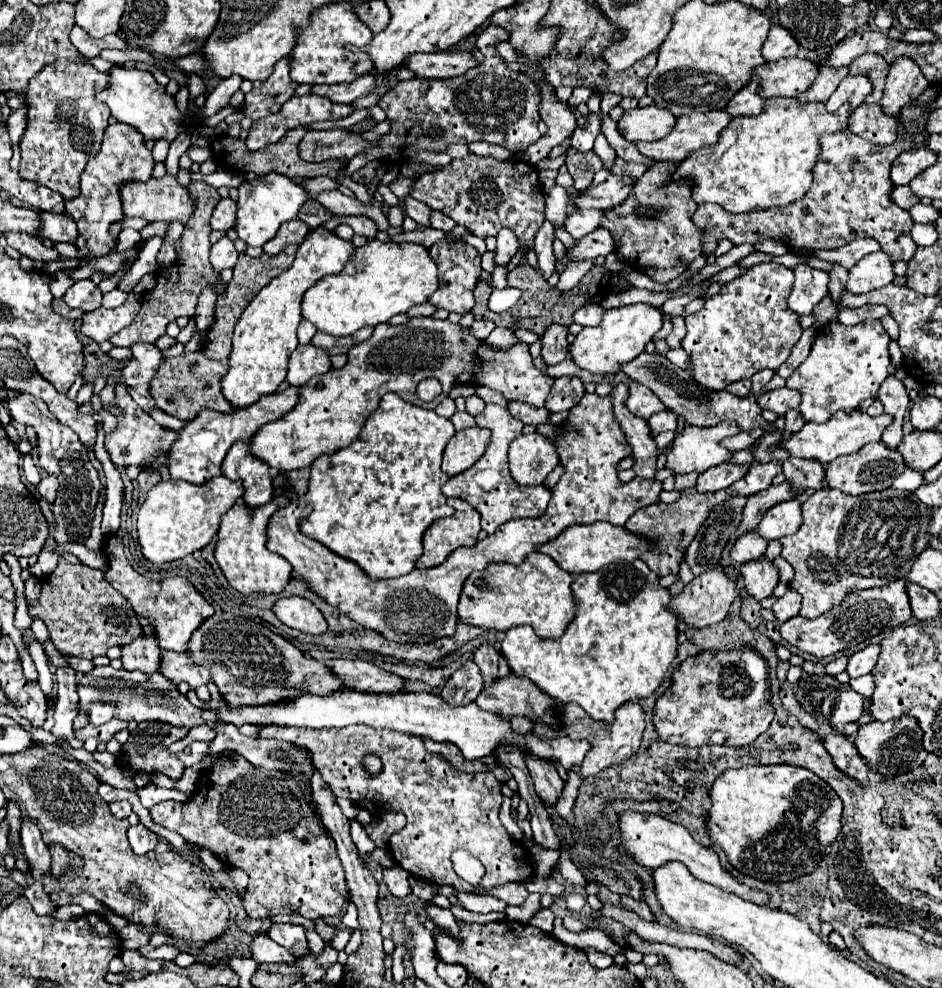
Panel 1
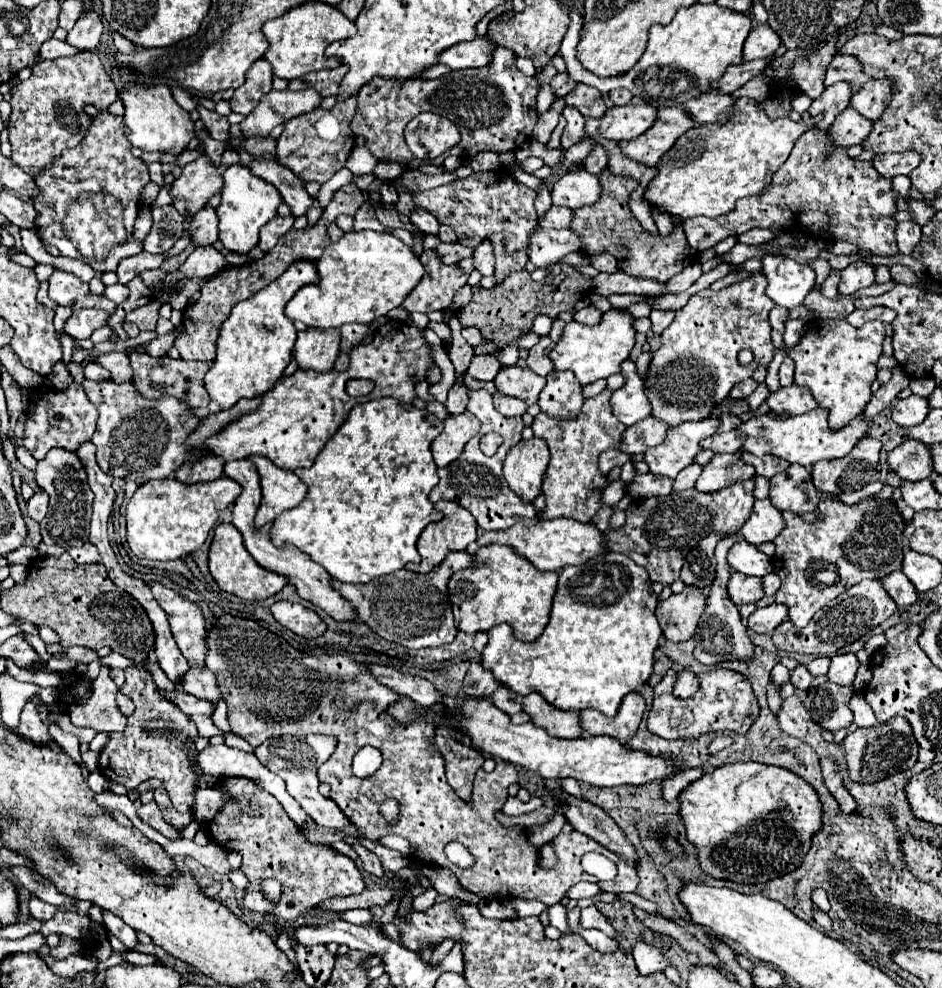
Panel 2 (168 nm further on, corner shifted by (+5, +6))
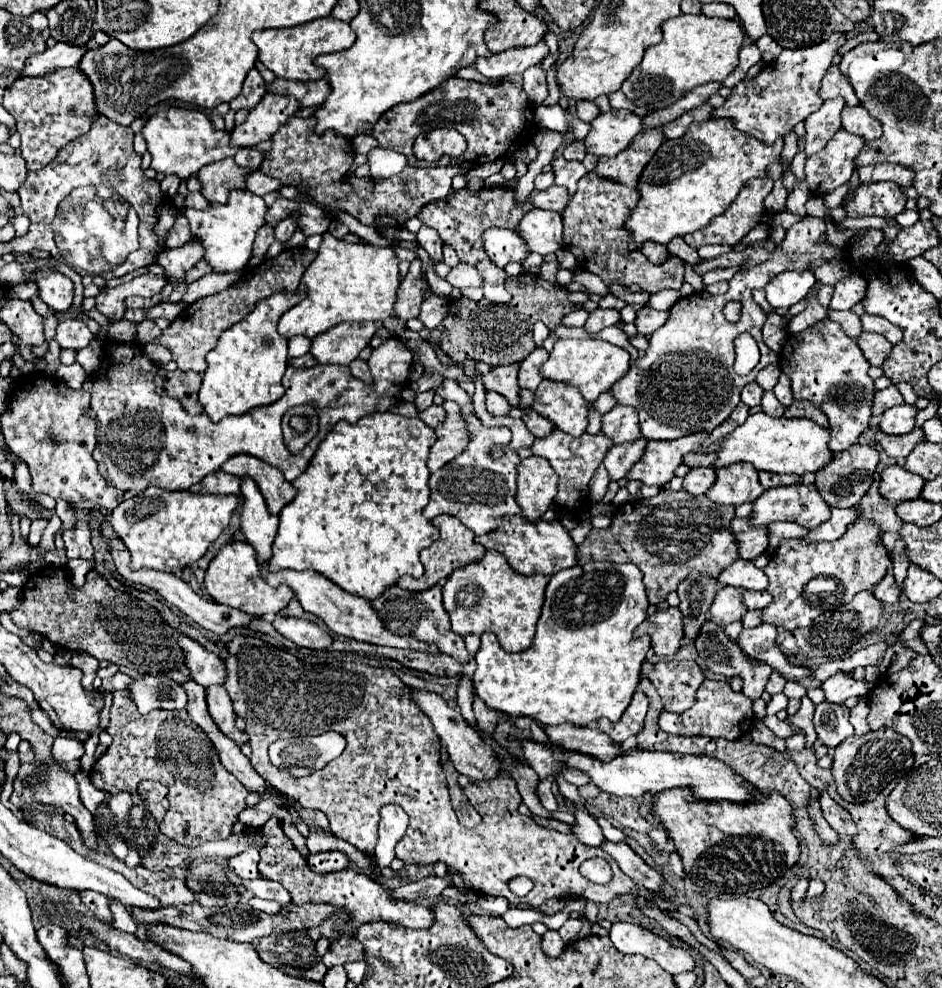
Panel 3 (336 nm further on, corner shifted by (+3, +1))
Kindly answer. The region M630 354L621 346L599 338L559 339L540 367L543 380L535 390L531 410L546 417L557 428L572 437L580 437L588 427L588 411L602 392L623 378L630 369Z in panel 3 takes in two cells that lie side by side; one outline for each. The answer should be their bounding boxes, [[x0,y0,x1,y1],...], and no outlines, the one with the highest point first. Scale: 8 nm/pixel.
[[540,338,630,405],[530,378,591,437]]

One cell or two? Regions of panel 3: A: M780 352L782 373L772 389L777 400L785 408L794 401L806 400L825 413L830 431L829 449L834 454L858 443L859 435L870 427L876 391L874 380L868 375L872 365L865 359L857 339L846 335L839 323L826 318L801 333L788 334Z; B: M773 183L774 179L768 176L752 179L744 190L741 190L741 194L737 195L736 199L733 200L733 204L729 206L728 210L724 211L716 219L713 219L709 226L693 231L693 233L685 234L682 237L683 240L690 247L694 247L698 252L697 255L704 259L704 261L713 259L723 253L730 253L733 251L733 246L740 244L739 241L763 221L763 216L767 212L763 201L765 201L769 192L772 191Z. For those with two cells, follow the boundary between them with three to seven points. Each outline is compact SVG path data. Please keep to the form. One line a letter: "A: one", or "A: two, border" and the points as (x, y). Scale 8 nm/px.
A: two, border (782, 372), (790, 380), (790, 388), (794, 400)
B: two, border (732, 246), (712, 243), (704, 244), (697, 250)

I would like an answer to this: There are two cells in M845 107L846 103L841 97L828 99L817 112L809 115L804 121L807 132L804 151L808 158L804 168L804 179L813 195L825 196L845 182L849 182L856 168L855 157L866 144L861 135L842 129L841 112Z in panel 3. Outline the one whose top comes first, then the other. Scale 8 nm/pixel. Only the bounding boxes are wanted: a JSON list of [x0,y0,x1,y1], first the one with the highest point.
[[804,97,846,158],[804,129,866,196]]

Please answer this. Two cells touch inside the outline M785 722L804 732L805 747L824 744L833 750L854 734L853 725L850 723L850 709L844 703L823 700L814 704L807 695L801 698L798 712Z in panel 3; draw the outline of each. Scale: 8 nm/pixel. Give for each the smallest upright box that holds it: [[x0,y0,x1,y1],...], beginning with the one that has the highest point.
[[785,695,817,747],[813,700,854,750]]

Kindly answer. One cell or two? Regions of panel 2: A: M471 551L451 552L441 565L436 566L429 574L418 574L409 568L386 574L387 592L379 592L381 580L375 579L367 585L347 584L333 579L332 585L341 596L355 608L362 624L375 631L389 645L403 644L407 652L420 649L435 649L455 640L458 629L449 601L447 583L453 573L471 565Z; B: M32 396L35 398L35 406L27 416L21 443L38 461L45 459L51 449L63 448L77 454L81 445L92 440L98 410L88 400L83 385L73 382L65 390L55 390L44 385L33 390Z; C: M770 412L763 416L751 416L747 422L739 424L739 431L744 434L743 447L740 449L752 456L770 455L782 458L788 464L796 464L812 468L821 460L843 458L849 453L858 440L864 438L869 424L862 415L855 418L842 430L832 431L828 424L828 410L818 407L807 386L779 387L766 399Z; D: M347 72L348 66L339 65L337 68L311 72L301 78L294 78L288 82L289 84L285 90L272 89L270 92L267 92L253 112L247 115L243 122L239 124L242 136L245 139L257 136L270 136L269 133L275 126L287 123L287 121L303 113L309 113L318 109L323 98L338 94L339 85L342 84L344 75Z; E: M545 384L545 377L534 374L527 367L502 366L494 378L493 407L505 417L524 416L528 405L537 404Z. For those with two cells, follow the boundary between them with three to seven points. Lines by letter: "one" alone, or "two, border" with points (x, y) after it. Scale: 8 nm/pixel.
A: one
B: one
C: two, border (818, 407), (798, 414), (776, 414), (771, 412)
D: two, border (287, 89), (301, 90), (311, 87), (321, 99)
E: two, border (496, 391), (522, 399), (528, 404)

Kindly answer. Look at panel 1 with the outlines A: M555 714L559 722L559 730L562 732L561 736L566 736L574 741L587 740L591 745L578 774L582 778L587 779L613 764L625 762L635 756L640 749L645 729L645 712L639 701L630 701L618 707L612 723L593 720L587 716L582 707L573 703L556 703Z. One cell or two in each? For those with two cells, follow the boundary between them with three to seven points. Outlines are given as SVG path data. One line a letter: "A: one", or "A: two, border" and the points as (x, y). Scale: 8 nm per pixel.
A: one

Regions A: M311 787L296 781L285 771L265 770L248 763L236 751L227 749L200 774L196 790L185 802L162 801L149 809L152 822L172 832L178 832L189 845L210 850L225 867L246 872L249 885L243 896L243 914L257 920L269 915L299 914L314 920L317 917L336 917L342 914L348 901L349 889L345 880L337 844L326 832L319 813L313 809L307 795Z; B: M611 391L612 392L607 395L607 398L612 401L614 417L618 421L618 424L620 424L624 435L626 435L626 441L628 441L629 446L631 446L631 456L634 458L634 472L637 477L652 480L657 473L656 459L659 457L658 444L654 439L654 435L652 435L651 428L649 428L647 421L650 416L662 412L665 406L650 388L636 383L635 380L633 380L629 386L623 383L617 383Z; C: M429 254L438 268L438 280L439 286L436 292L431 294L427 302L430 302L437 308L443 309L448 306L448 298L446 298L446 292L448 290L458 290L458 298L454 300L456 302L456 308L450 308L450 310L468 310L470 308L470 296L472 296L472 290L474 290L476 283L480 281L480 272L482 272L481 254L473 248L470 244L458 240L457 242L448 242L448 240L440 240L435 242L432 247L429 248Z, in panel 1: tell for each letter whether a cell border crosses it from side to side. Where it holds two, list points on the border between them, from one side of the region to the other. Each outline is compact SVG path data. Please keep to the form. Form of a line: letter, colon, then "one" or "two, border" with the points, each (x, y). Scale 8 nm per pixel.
A: one
B: two, border (629, 386), (624, 404), (633, 414), (647, 420)
C: one

